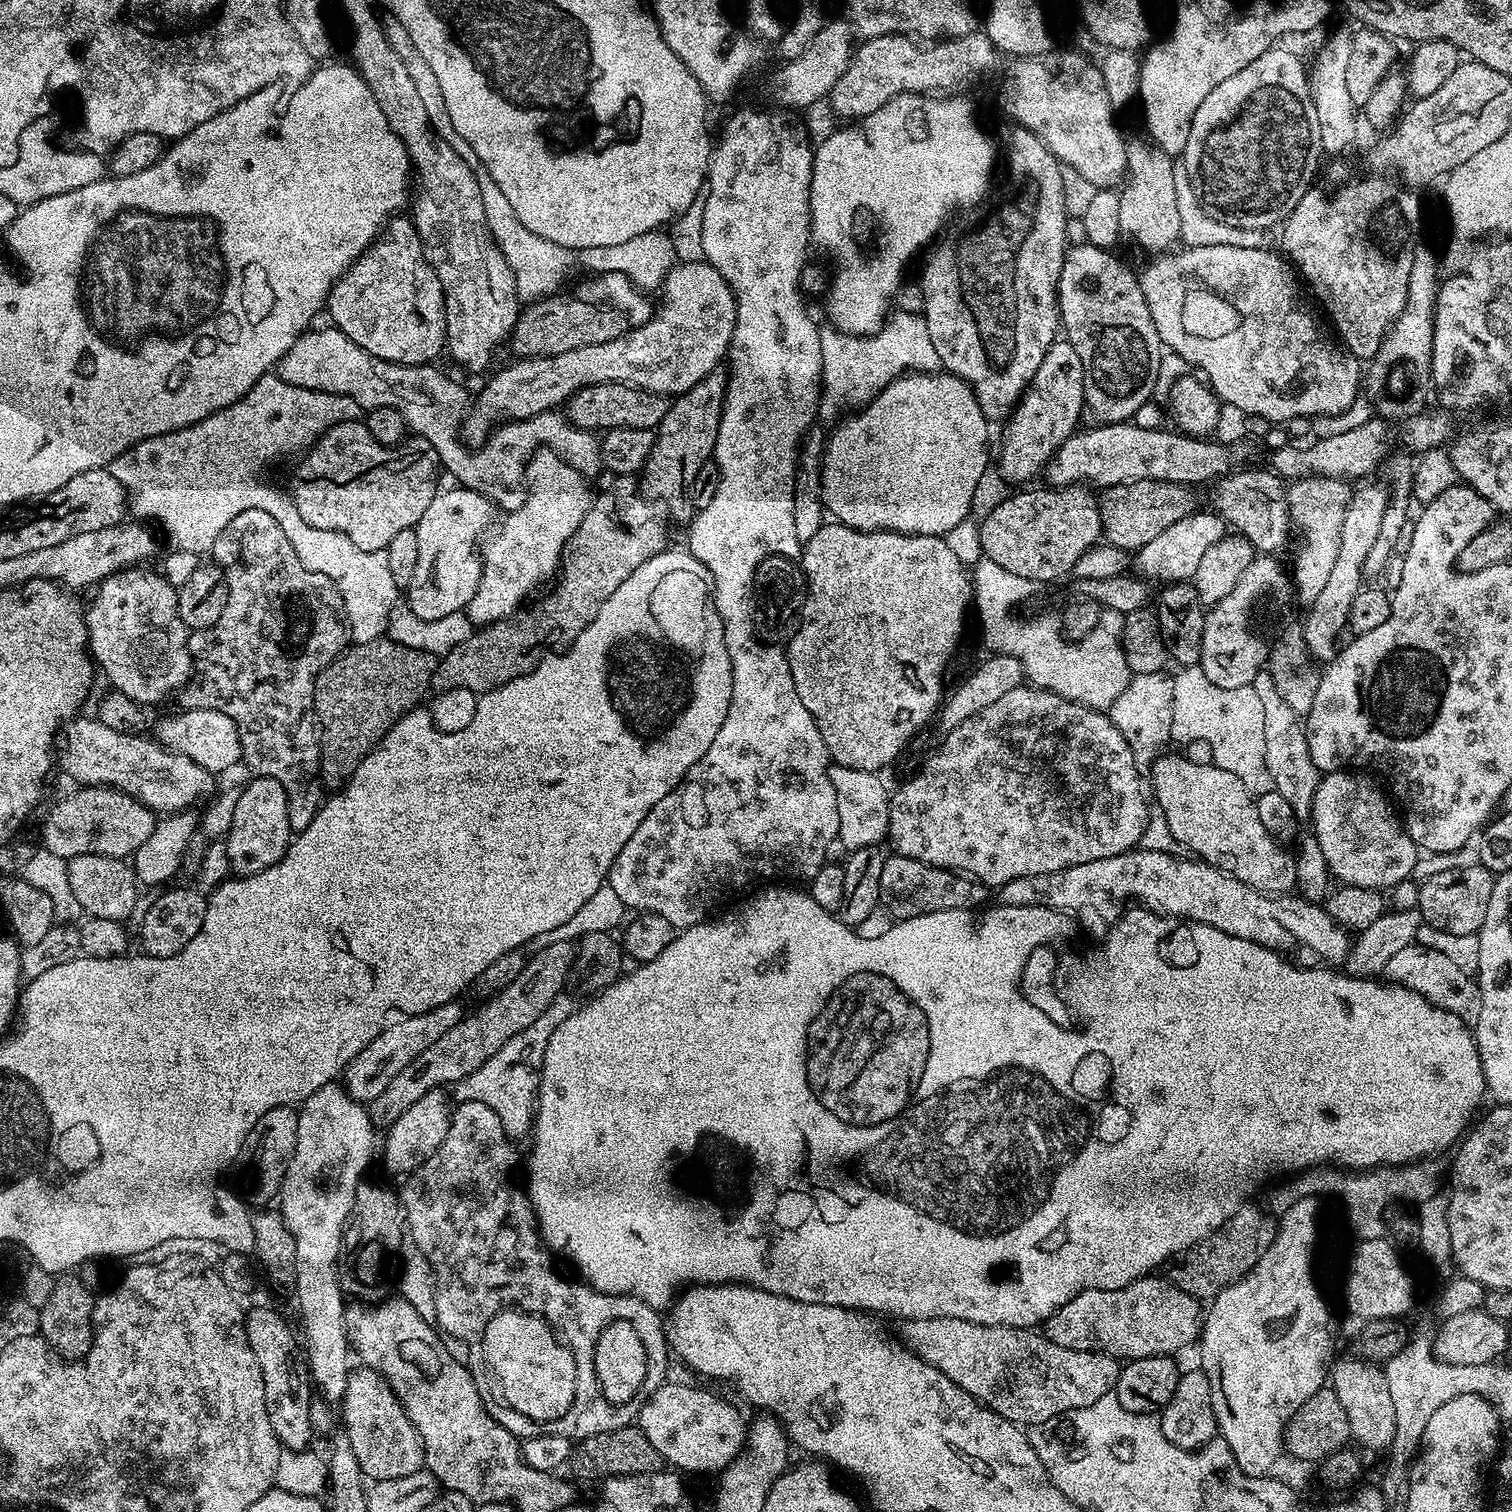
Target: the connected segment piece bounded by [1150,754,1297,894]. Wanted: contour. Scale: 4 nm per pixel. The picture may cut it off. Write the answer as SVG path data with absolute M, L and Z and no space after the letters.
M1165 754L1157 755L1156 759L1152 761L1150 765L1150 771L1152 771L1152 784L1150 780L1150 788L1156 791L1156 800L1154 796L1154 804L1158 807L1159 815L1166 818L1166 826L1170 826L1170 834L1174 834L1174 838L1179 842L1181 849L1187 850L1189 848L1193 857L1199 858L1204 861L1205 864L1212 864L1216 868L1221 868L1222 871L1228 876L1238 878L1242 882L1246 882L1246 886L1250 886L1254 890L1259 892L1267 892L1269 894L1288 894L1297 887L1295 866L1296 861L1293 853L1290 851L1283 852L1280 849L1280 844L1275 835L1268 831L1268 828L1263 825L1264 818L1260 816L1256 809L1256 800L1252 793L1246 790L1246 786L1242 786L1242 782L1238 782L1238 778L1234 778L1234 774L1230 774L1230 770L1222 770L1217 768L1215 764L1211 762L1205 762L1205 764L1199 764L1196 760L1187 760L1184 756L1164 756Z

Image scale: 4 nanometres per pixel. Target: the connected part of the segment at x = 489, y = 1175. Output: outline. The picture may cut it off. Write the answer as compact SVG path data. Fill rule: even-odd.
M462 1100L459 1101L453 1107L452 1110L452 1121L450 1122L450 1130L446 1130L446 1138L442 1138L442 1146L438 1146L438 1150L434 1150L434 1154L429 1156L427 1160L421 1163L420 1167L416 1169L415 1172L411 1173L403 1181L404 1184L404 1196L402 1192L402 1212L405 1217L407 1217L408 1226L408 1236L409 1239L413 1240L413 1244L419 1251L422 1251L426 1263L432 1268L432 1275L435 1279L435 1296L436 1296L436 1316L435 1323L438 1325L439 1331L441 1333L453 1336L456 1340L461 1340L464 1344L469 1344L470 1347L475 1348L472 1352L474 1359L478 1360L479 1364L471 1365L471 1372L473 1378L477 1381L483 1381L483 1376L486 1376L486 1368L483 1363L485 1359L484 1351L481 1348L481 1344L484 1341L484 1331L487 1328L487 1324L494 1318L494 1316L501 1309L505 1307L509 1302L507 1300L520 1300L528 1291L536 1292L536 1300L540 1304L544 1304L544 1311L542 1311L542 1316L544 1320L551 1325L553 1329L565 1332L568 1336L588 1336L592 1332L592 1327L596 1324L596 1316L605 1316L604 1320L611 1322L614 1320L628 1320L633 1324L634 1330L639 1334L642 1342L644 1343L645 1350L648 1357L648 1371L647 1371L647 1381L646 1388L648 1392L653 1392L658 1390L664 1385L664 1383L669 1379L668 1376L668 1356L670 1360L670 1345L668 1343L668 1338L666 1335L666 1324L662 1319L661 1313L657 1309L650 1307L646 1302L642 1302L637 1296L631 1294L613 1294L610 1292L597 1292L595 1288L590 1287L590 1285L581 1282L579 1279L567 1280L564 1276L559 1276L558 1273L552 1269L553 1257L550 1255L549 1249L545 1247L542 1243L542 1237L538 1231L537 1225L534 1223L534 1213L532 1211L532 1205L528 1203L528 1197L523 1191L520 1192L518 1189L512 1185L512 1180L508 1175L512 1172L512 1167L516 1164L516 1152L512 1149L513 1141L510 1139L507 1132L504 1131L502 1122L498 1118L498 1114L494 1114L494 1110L490 1110L490 1106L486 1106L482 1102L474 1102L473 1100ZM452 1220L468 1220L468 1244L459 1244L455 1240L456 1232L451 1228Z

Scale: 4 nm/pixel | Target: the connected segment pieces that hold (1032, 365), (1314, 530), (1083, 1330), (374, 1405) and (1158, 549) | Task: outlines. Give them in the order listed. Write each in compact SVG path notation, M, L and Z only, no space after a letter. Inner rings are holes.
M1016 126L1013 129L1008 136L1006 164L1014 164L1018 172L1026 172L1026 180L1030 182L1030 188L1040 200L1036 204L1036 216L1032 224L1026 228L1026 240L1020 246L1020 254L1014 260L1014 264L1018 264L1018 270L1016 270L1018 300L1020 300L1020 306L1026 308L1026 344L1010 344L1010 354L1004 354L1004 362L1006 362L1004 380L1000 380L998 376L998 382L996 382L992 376L990 378L986 376L984 356L982 356L980 344L976 342L976 336L958 334L954 328L956 324L964 324L958 320L962 320L960 314L968 310L970 306L964 296L960 274L958 270L954 270L950 262L952 254L944 252L943 246L937 243L927 253L928 261L925 262L924 273L920 276L920 288L925 292L922 315L926 326L929 327L930 339L940 363L953 376L960 377L961 374L966 374L966 381L970 387L974 387L974 382L978 384L976 401L985 417L992 422L995 422L999 416L1007 417L1019 405L1024 393L1035 381L1036 371L1042 366L1042 360L1046 358L1048 348L1056 341L1062 328L1060 300L1057 296L1059 276L1062 274L1066 253L1066 247L1064 247L1066 213L1060 173L1062 164L1028 128ZM974 368L976 368L978 380L974 380Z
M1306 476L1302 480L1289 483L1286 488L1286 499L1290 509L1291 523L1304 531L1304 542L1300 553L1296 556L1296 572L1294 568L1294 580L1298 585L1298 592L1311 598L1326 586L1326 578L1330 578L1330 566L1336 558L1336 552L1340 549L1340 538L1342 522L1345 518L1345 512L1348 509L1352 498L1353 489L1349 483L1344 480L1330 479L1329 476Z
M1160 1274L1141 1276L1118 1290L1091 1288L1080 1292L1044 1321L1044 1335L1058 1346L1066 1346L1066 1350L1101 1352L1121 1362L1172 1356L1191 1344L1193 1347L1202 1331L1201 1301L1163 1275L1156 1275Z
M364 1368L349 1379L343 1408L345 1435L354 1450L354 1458L358 1458L358 1466L369 1481L406 1478L425 1467L418 1430L406 1416L395 1390L375 1370Z
M1193 510L1189 512L1186 518L1178 518L1178 522L1174 522L1174 526L1162 530L1162 534L1158 534L1158 538L1146 542L1146 546L1142 546L1135 553L1136 568L1141 572L1137 573L1149 581L1191 581L1198 570L1198 562L1202 562L1202 554L1206 554L1206 550L1210 550L1210 546L1214 546L1214 542L1225 538L1224 528L1226 529L1224 517L1215 511L1199 512L1199 510Z

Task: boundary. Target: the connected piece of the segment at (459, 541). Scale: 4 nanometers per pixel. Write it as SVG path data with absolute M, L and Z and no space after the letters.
M451 487L445 492L444 489L437 491L430 506L426 506L426 514L422 514L415 527L418 534L418 566L406 589L406 603L423 620L437 620L446 618L446 614L464 612L470 598L474 598L474 590L478 590L480 581L482 560L478 555L476 539L492 516L489 497L472 488Z

